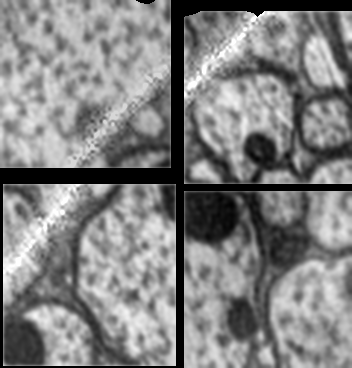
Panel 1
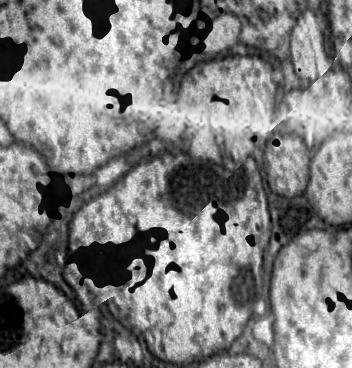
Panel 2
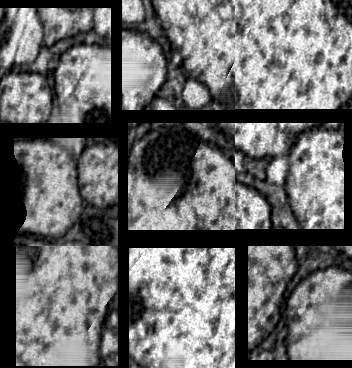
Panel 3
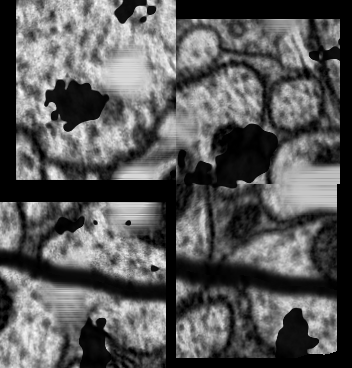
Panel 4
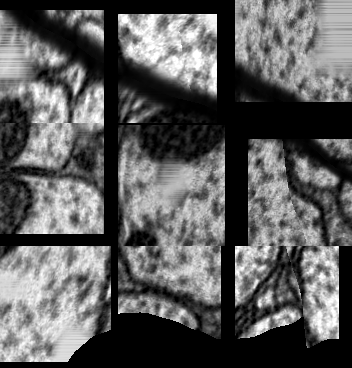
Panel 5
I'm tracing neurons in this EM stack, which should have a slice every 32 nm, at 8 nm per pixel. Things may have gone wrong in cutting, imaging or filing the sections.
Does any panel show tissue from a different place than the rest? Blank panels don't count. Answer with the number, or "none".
none

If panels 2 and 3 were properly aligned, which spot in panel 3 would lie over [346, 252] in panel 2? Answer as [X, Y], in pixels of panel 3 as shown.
[44, 246]

